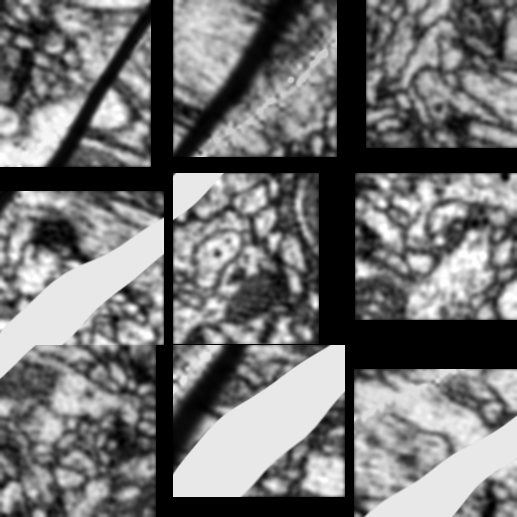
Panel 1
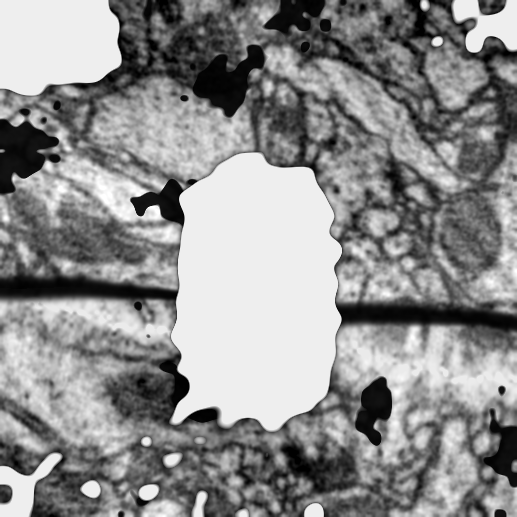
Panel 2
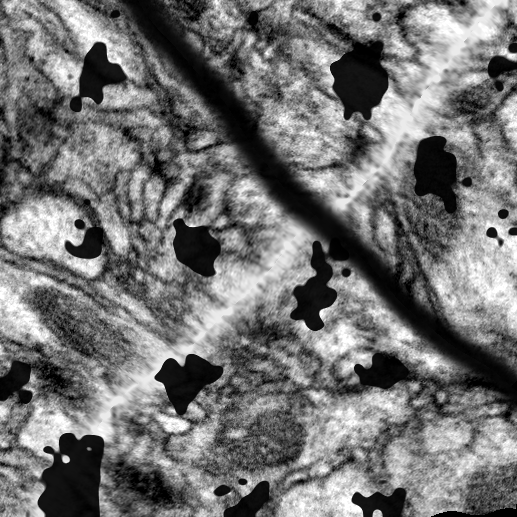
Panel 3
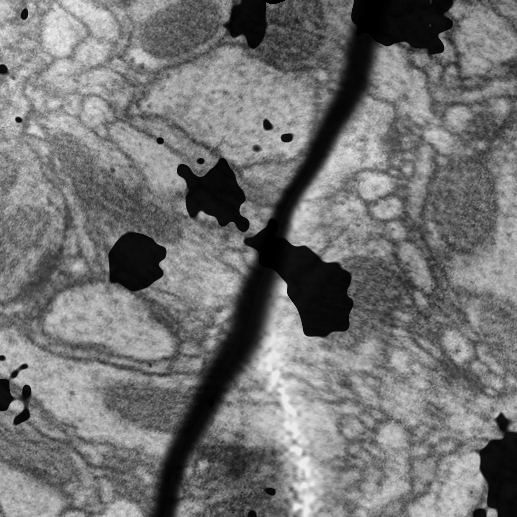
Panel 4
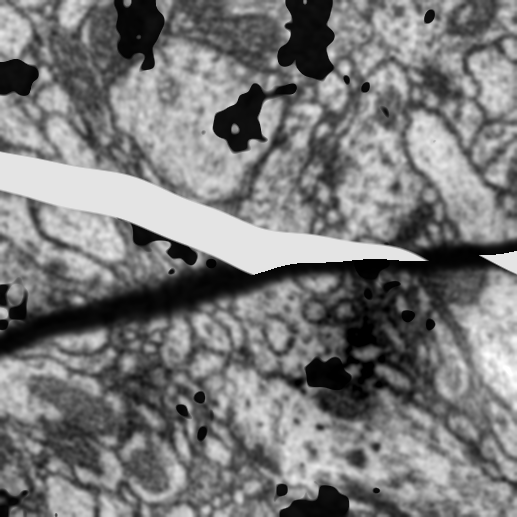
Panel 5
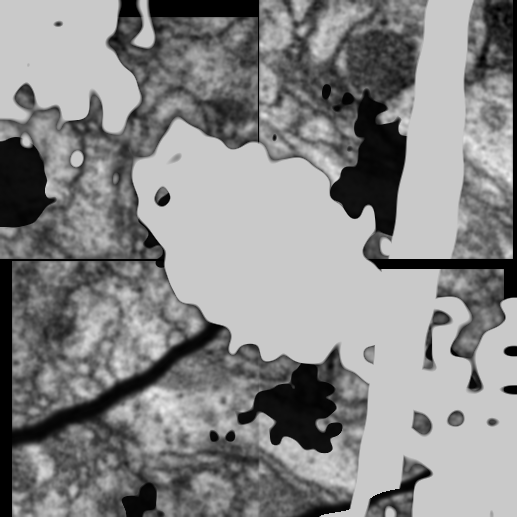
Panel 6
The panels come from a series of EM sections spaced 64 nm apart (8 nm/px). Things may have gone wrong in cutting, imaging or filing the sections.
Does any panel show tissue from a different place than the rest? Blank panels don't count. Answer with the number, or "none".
none

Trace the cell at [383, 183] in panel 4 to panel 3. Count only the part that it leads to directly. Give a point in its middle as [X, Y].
[311, 181]

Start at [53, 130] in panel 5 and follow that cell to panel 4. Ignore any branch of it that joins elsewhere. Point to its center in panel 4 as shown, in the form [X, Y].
[168, 173]

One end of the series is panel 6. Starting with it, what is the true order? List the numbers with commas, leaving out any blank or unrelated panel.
6, 5, 3, 1, 2, 4

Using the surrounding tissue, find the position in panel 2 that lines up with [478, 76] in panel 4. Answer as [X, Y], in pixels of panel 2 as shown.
[454, 108]

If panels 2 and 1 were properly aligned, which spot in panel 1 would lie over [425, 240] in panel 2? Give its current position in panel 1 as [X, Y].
[290, 207]

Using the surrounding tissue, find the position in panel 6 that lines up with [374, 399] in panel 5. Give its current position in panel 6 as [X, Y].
[220, 364]

